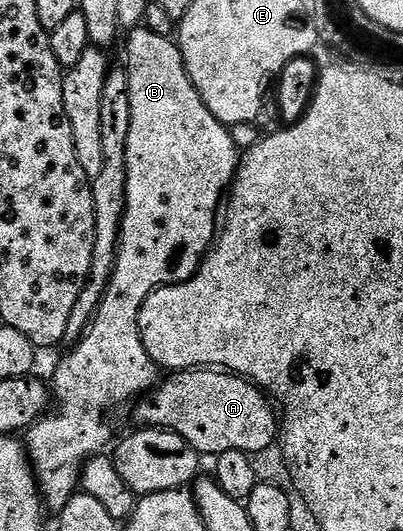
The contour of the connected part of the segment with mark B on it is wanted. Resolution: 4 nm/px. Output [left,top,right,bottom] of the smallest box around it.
[26,26,242,514]

